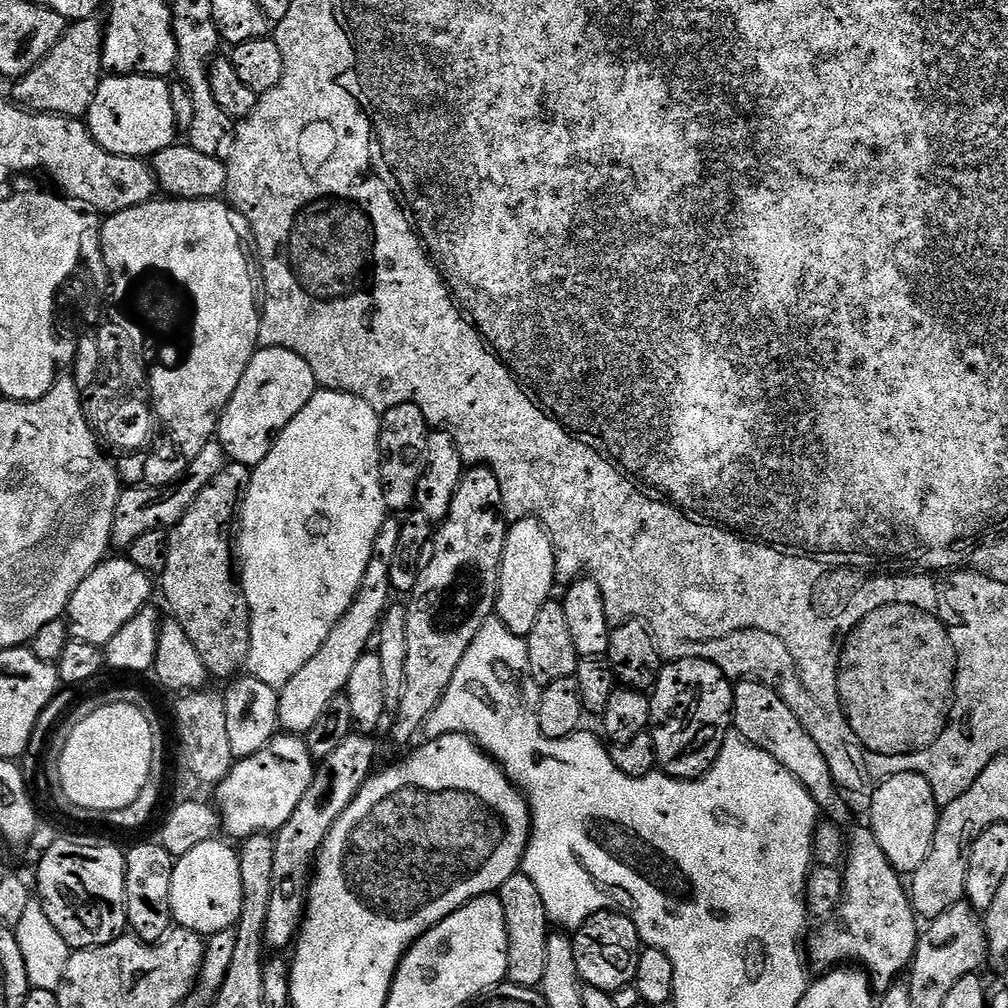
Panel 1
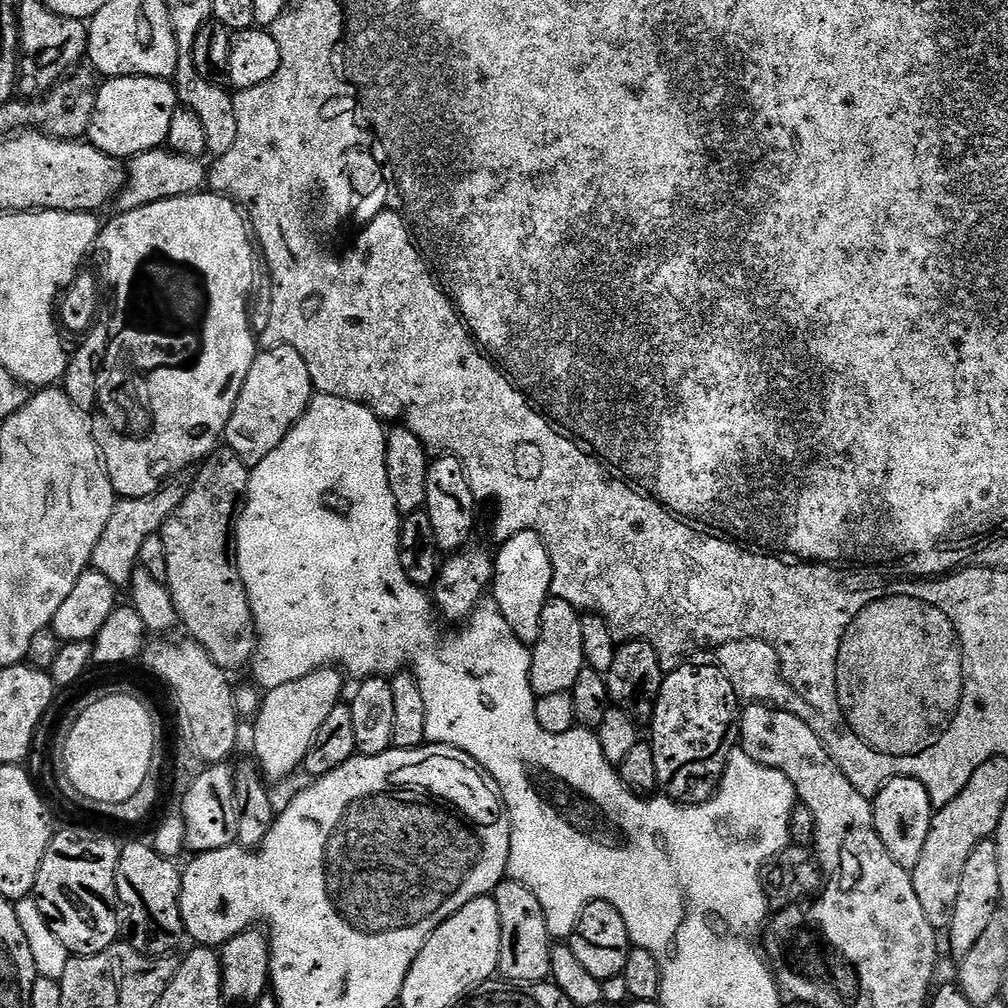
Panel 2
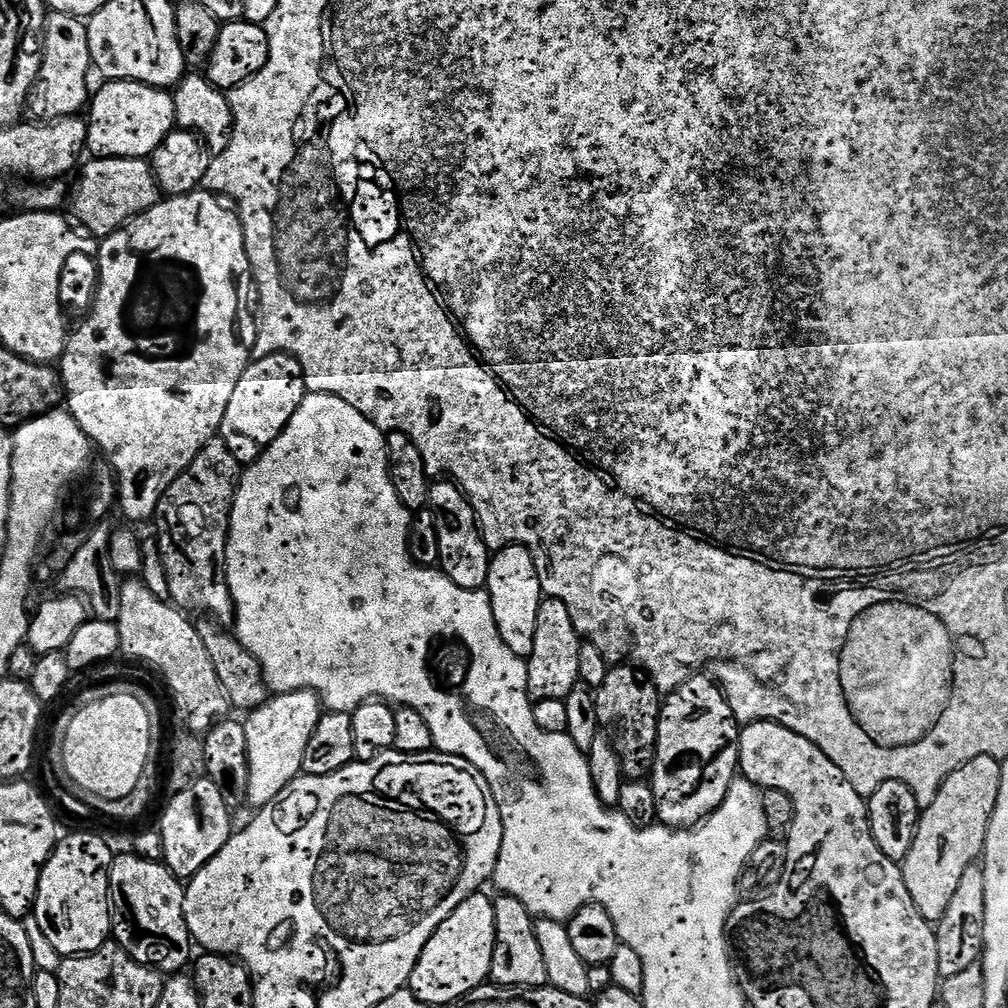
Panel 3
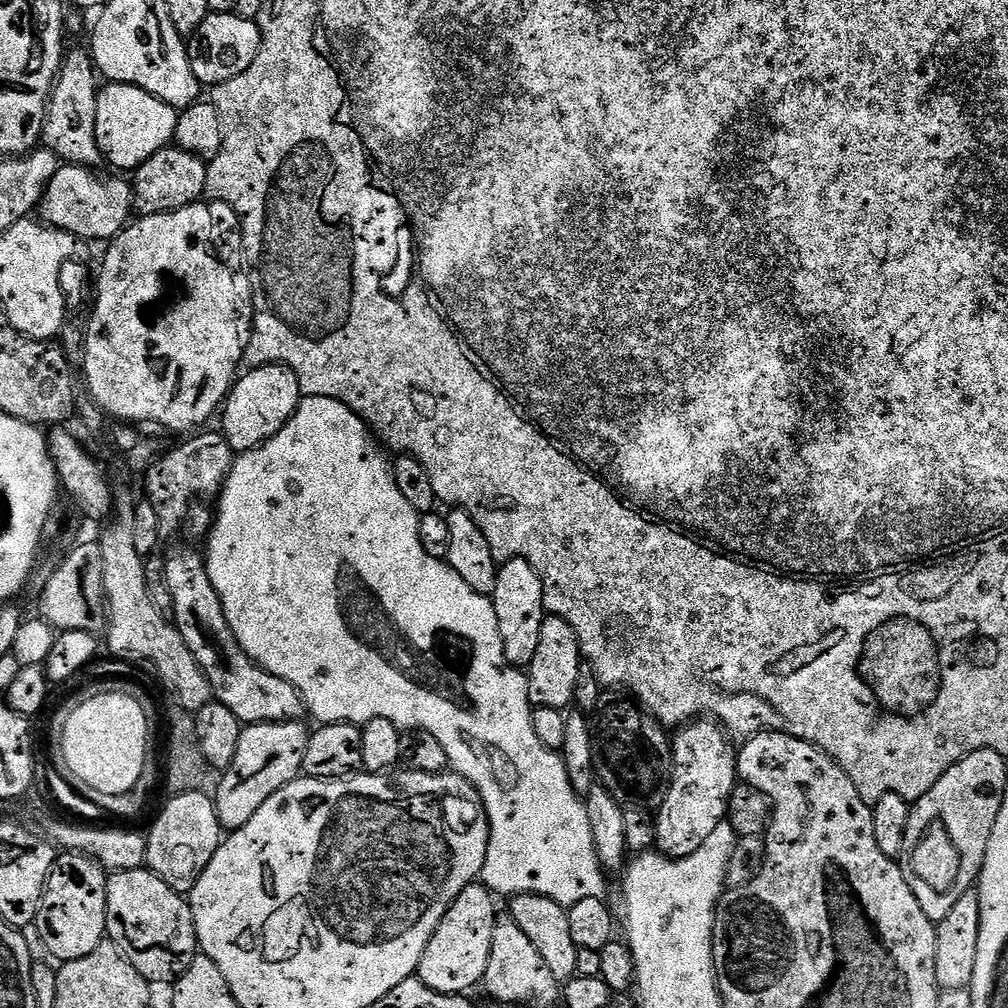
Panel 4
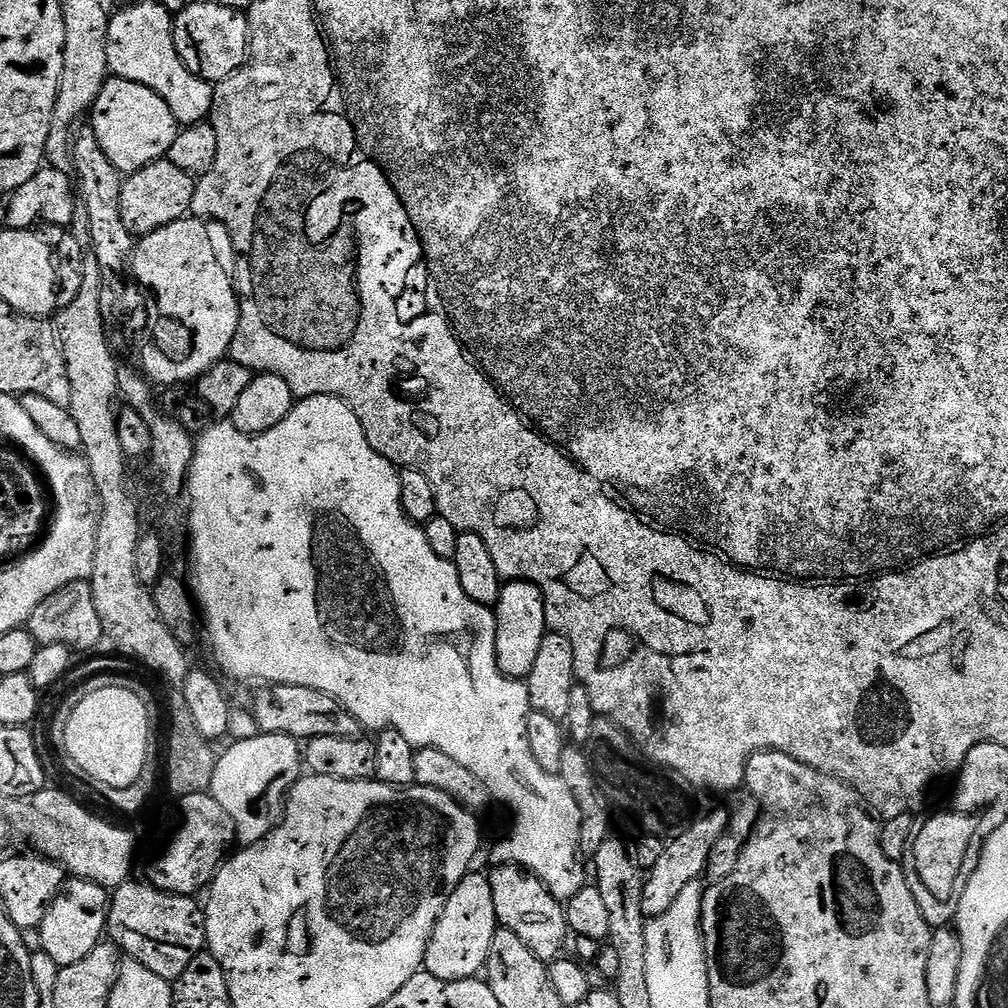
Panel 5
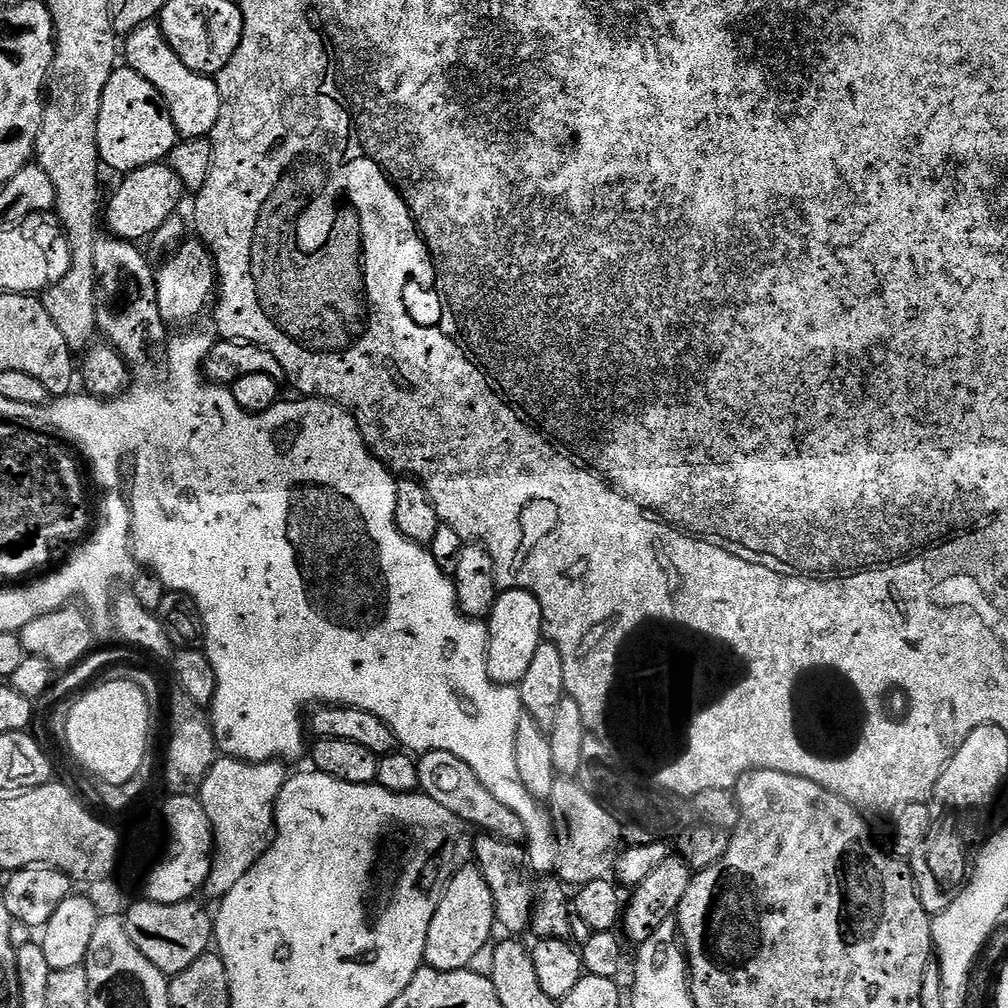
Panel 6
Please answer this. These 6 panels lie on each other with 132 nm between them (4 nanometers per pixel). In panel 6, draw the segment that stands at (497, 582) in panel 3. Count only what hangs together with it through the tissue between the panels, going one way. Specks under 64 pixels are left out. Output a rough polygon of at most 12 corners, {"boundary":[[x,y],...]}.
{"boundary":[[501,591],[488,617],[488,677],[519,685],[542,642],[538,598]]}

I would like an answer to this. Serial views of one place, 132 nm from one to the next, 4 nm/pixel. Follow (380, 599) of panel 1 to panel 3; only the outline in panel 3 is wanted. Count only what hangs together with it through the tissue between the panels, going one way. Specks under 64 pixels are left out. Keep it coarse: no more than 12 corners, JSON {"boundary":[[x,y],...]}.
{"boundary":[[308,688],[243,721],[246,800],[259,810],[301,775],[321,715]]}

